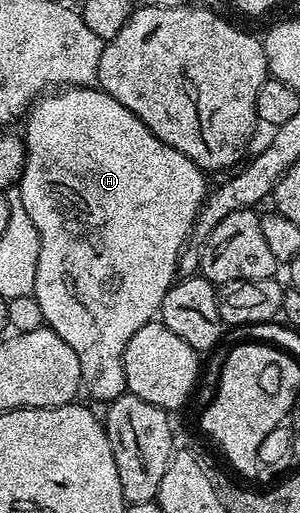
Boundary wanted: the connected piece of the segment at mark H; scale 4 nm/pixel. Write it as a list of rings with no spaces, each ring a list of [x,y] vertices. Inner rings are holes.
[[[62,87],[49,95],[43,95],[30,106],[25,114],[26,133],[24,140],[26,143],[26,162],[22,179],[16,186],[17,196],[22,198],[24,211],[28,211],[28,216],[32,218],[32,223],[36,223],[36,231],[40,235],[40,259],[36,263],[36,283],[32,296],[36,303],[40,303],[42,320],[72,351],[76,351],[76,359],[80,359],[80,375],[82,385],[101,403],[115,401],[117,397],[127,392],[126,380],[124,379],[124,347],[128,347],[128,339],[140,331],[150,321],[159,316],[164,295],[169,291],[170,286],[176,280],[178,273],[178,256],[182,254],[182,247],[186,244],[189,236],[194,231],[194,220],[200,211],[202,201],[208,192],[206,185],[207,174],[188,155],[180,155],[176,147],[168,147],[124,103],[116,103],[112,95],[108,95],[100,87]]]

